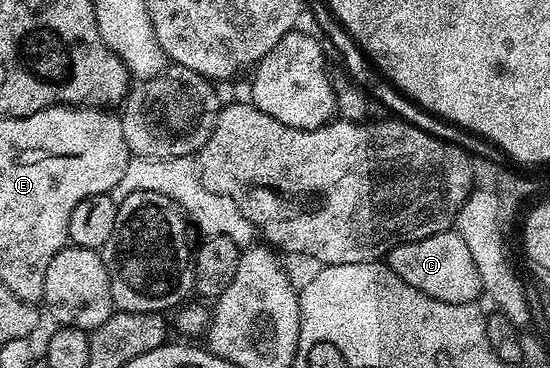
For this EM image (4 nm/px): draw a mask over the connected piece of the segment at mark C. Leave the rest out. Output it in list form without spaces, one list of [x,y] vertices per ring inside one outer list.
[[[453,229],[414,243],[400,243],[398,247],[392,247],[387,256],[387,266],[403,277],[407,285],[439,301],[471,303],[478,298],[476,295],[482,294],[479,269],[475,269],[475,261],[471,261],[471,249]]]

